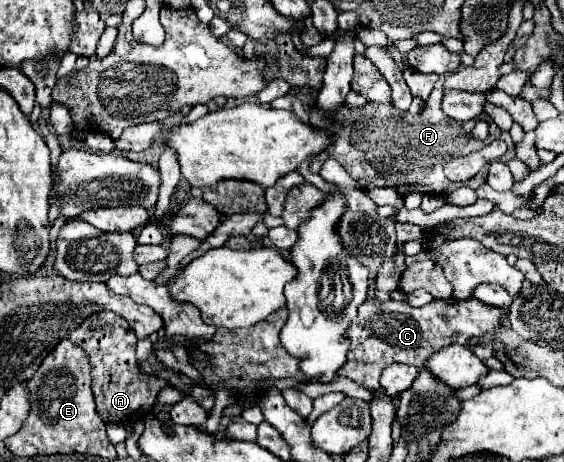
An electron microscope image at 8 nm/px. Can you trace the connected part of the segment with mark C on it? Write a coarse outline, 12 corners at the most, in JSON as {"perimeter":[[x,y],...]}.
{"perimeter":[[366,299],[336,375],[368,391],[450,343],[492,357],[506,309]]}

